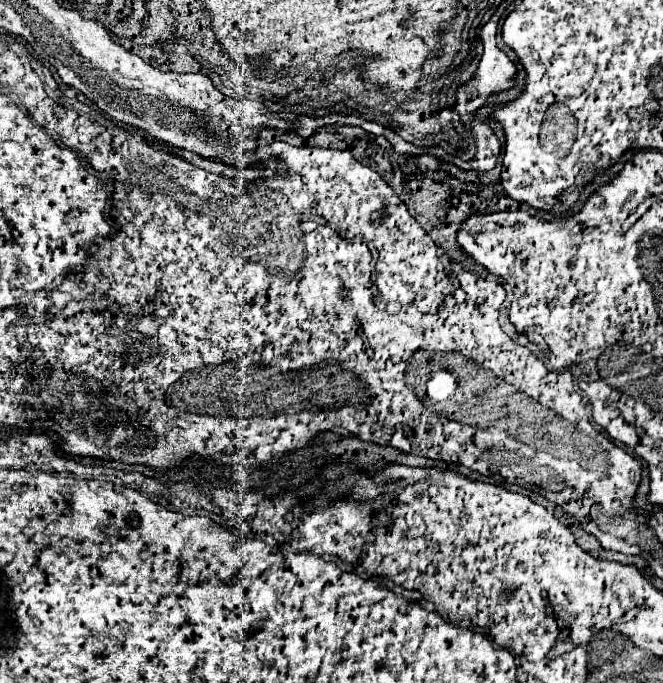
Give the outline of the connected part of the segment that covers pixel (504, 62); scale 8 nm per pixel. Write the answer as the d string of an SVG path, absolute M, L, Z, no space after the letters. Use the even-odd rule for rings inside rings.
M485 24L483 28L481 28L483 56L477 66L477 72L471 80L467 80L467 84L459 84L459 86L467 86L467 102L471 102L471 104L485 102L485 98L491 92L511 88L513 86L511 80L517 72L513 62L509 60L509 56L495 46L497 24Z

